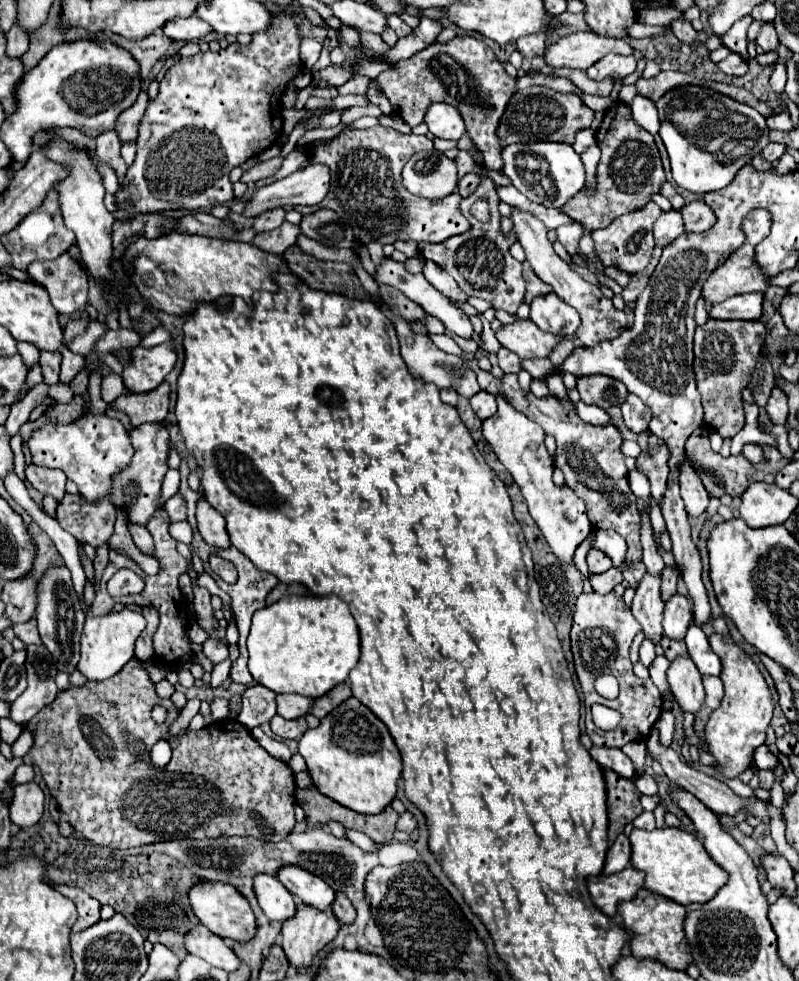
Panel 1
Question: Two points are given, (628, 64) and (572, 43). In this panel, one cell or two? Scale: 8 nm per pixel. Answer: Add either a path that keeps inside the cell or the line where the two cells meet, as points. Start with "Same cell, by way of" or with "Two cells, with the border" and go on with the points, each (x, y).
Two cells, with the border (586, 71), (593, 64), (595, 64), (597, 60), (602, 60), (603, 56), (606, 56), (607, 54), (615, 53), (616, 55), (623, 56), (633, 55)

